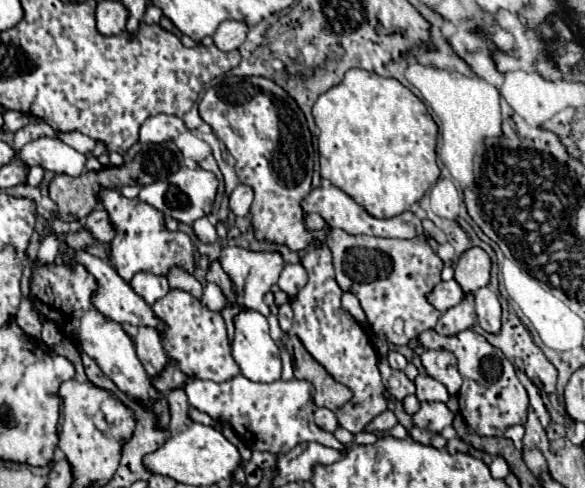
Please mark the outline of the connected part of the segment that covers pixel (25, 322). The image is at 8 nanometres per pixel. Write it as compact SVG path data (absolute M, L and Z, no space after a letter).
M24 299L20 303L20 309L16 313L16 323L24 329L24 333L32 339L40 339L40 329L42 329L42 321L40 321L40 315L36 315L34 307L32 307L32 301L30 299Z

